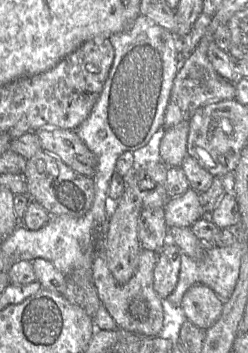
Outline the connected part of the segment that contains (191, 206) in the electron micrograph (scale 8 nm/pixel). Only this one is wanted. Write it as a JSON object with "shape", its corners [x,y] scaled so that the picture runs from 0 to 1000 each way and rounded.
{"shape":[[[762,533],[726,555],[677,561],[657,586],[673,643],[770,643],[790,626],[831,615],[802,555],[806,547]]]}

